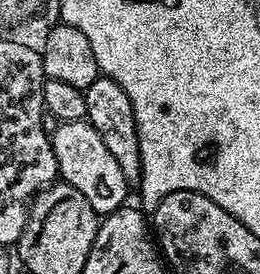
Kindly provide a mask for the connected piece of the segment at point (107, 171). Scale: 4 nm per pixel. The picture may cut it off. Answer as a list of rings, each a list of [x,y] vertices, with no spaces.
[[[82,118],[71,123],[58,123],[55,128],[50,135],[50,145],[58,162],[58,174],[65,183],[78,190],[86,211],[89,211],[91,216],[96,216],[113,203],[119,202],[122,186],[118,184],[117,174],[108,157],[101,152],[96,137],[92,135],[92,129],[88,129]]]

